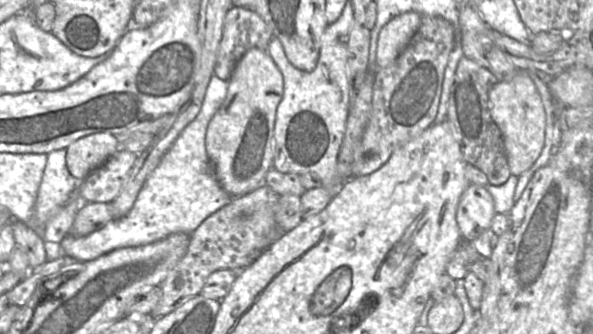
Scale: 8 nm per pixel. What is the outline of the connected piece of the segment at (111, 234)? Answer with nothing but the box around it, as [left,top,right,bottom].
[59,76,233,261]

